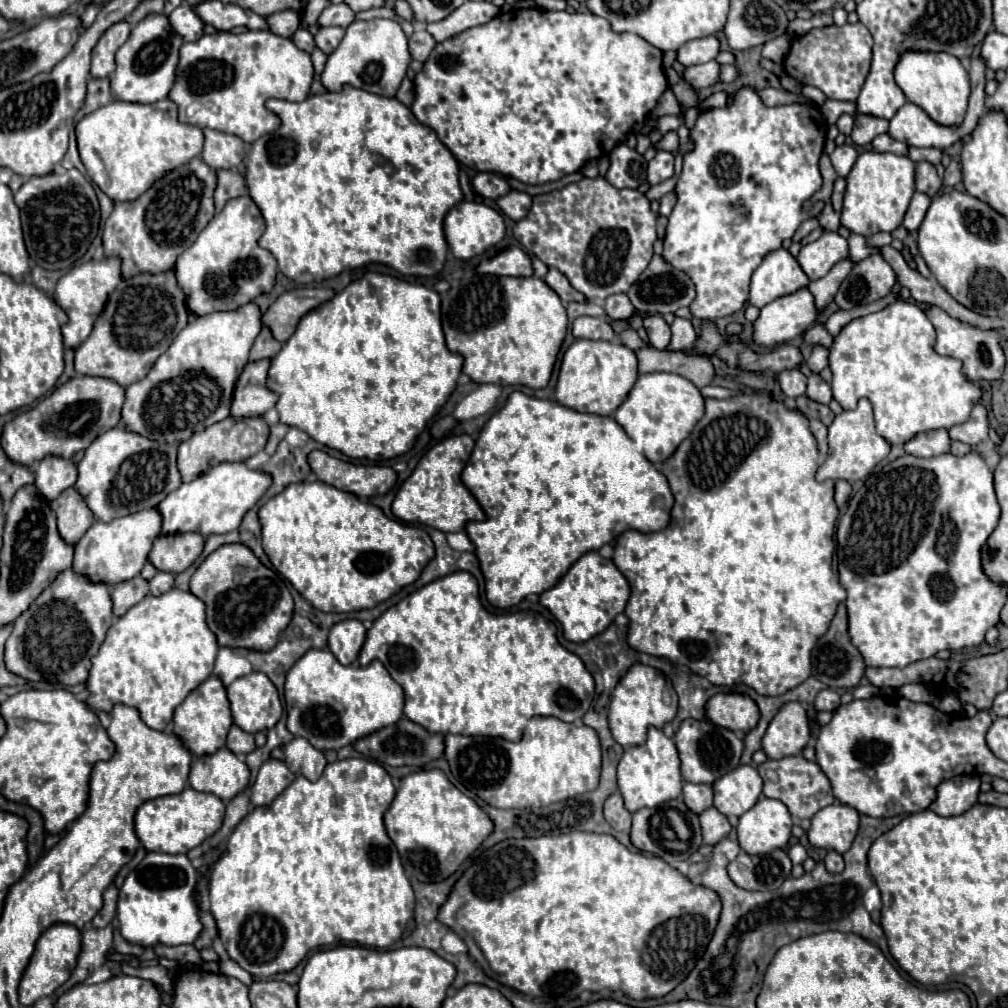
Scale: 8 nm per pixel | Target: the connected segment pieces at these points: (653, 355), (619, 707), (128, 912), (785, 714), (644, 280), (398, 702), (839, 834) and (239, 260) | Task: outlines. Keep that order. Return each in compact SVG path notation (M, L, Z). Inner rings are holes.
M652 346L636 350L638 372L674 372L688 378L694 386L702 388L710 384L714 376L712 362L698 354L688 354L686 350L656 350Z
M634 664L626 672L626 676L616 684L610 700L608 724L618 744L622 744L624 748L640 746L646 742L648 726L662 728L666 722L672 722L672 718L676 716L676 704L664 704L664 698L662 698L664 686L666 686L664 676L652 666L644 666L644 664Z
M148 852L144 860L132 870L118 896L118 914L122 936L140 946L154 944L194 944L202 934L202 920L198 902L194 898L194 888L198 882L196 868L188 860L186 854L164 854L164 852Z
M800 702L784 704L774 716L762 738L762 750L768 758L784 758L804 750L810 738L810 726Z
M656 254L628 290L628 298L636 310L668 314L692 304L694 282L686 272L666 264L666 260Z
M308 650L286 674L286 728L302 736L318 750L340 750L354 740L368 736L402 718L404 692L386 672L380 660L368 666L342 666L330 650Z
M826 806L818 810L812 818L808 830L808 840L816 848L836 850L844 854L856 836L858 830L858 812L850 806Z
M240 196L230 200L220 214L212 218L212 222L200 232L196 242L186 248L186 252L176 262L176 280L182 292L186 292L188 310L194 316L206 316L210 312L230 312L238 310L244 304L252 302L260 294L272 290L276 282L276 260L274 256L258 246L258 238L264 232L264 220L258 206L252 202L250 196Z

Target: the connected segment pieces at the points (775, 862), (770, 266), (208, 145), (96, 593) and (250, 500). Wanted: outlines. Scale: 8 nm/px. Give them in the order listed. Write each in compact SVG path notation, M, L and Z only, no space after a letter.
M774 850L764 856L750 856L740 852L736 860L728 864L728 876L734 884L746 890L778 890L786 878L790 878L792 862L786 850Z
M784 248L770 252L764 262L756 268L750 284L748 302L756 308L766 306L768 302L794 294L796 290L808 284L808 276L802 272L798 260Z
M204 130L204 150L202 160L214 170L234 170L244 160L244 142L238 136L218 132L218 130Z
M66 570L14 622L6 642L6 670L28 682L48 682L60 688L82 684L90 672L90 658L98 652L112 622L110 588Z
M244 462L218 464L196 480L170 492L162 504L158 504L158 512L162 516L162 534L198 532L202 536L210 536L232 532L240 526L244 514L262 498L270 482L272 480L268 474L248 470Z

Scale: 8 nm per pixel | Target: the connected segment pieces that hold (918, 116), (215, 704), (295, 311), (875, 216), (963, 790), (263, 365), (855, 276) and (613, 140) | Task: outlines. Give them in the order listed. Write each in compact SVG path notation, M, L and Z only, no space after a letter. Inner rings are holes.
M974 58L972 60L972 68L970 68L970 84L972 84L972 94L970 94L970 102L968 102L968 112L964 116L964 120L956 126L942 126L938 122L934 122L920 106L912 104L912 102L906 102L896 114L894 118L890 120L890 130L888 134L894 138L894 140L900 140L900 142L906 142L908 146L918 146L918 148L950 148L952 144L956 144L958 140L962 138L968 138L972 134L972 130L978 126L978 120L986 114L984 110L984 84L986 84L986 78L984 78L984 62L980 58Z
M210 676L194 692L190 692L190 696L174 710L172 732L182 740L188 752L192 752L194 756L206 756L226 746L226 736L230 726L232 726L232 714L230 714L230 702L226 698L226 688L220 682L220 678Z
M328 288L288 290L280 294L276 302L262 314L262 326L270 328L272 336L278 342L286 342L292 336L298 320L312 308L330 300L332 296L334 296L334 290L328 290Z
M862 152L846 178L844 208L840 222L854 234L870 238L878 232L896 230L908 210L910 198L914 194L914 162L906 156L896 156L890 152Z
M954 776L938 786L938 798L930 806L934 812L942 816L954 816L966 812L972 804L976 804L980 792L978 776Z
M258 360L258 362L246 364L234 388L230 416L260 418L278 402L278 394L266 388L268 366L270 366L270 360Z
M874 252L850 270L848 278L844 278L834 300L844 310L854 306L866 306L888 296L894 284L896 284L894 270L878 252Z
M528 8L528 10L502 12L496 18L492 18L488 24L468 28L466 32L460 32L458 36L440 42L432 50L430 58L424 62L424 70L416 74L414 86L416 86L416 100L412 104L414 116L422 124L430 126L460 162L472 168L476 166L478 172L498 172L526 184L544 184L544 182L554 182L564 174L578 172L580 166L592 158L606 156L618 142L626 138L634 122L642 122L648 116L660 94L668 88L668 82L662 72L662 52L650 46L640 36L628 32L618 34L612 30L608 20L594 14L580 14L580 12L568 14L568 12L550 12L550 10L542 12L540 8Z

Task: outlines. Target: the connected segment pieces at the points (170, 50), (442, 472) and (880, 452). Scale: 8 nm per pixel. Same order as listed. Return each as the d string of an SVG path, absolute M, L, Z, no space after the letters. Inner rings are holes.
M148 14L142 22L132 28L130 38L116 52L116 70L110 78L110 90L116 100L152 104L168 98L174 84L174 70L178 64L178 50L182 38L172 32L168 18L162 14Z
M448 436L432 450L428 450L420 458L412 474L402 482L392 502L394 516L398 516L402 522L424 524L424 526L438 528L442 532L460 532L464 524L470 520L486 520L484 510L460 480L460 472L472 448L474 448L472 438L466 440L464 436Z
M862 398L858 402L856 410L842 412L840 416L834 418L832 426L828 428L828 444L830 444L828 458L816 472L818 482L822 482L822 480L838 480L838 478L846 480L846 482L862 480L890 452L890 444L876 432L876 424L874 424L874 416L872 416L872 404L870 404L868 398Z

